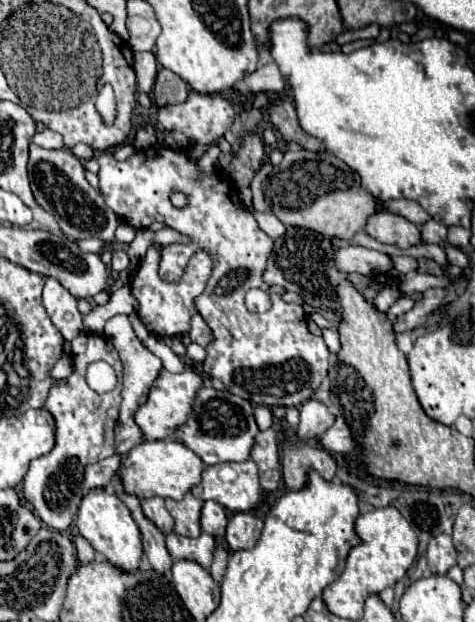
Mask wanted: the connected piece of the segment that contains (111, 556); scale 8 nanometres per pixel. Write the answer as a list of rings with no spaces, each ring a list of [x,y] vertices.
[[[90,492],[88,496],[84,496],[80,504],[76,526],[80,534],[92,544],[92,548],[100,552],[114,568],[128,572],[128,574],[138,570],[138,564],[142,558],[142,534],[132,514],[128,512],[124,502],[116,494]]]

